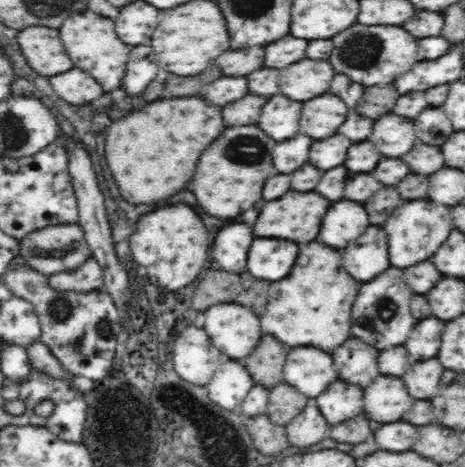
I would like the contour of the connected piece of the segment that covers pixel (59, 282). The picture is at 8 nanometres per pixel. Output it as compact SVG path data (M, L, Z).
M88 258L75 270L64 270L48 276L48 283L56 291L75 291L78 295L88 291L105 290L100 264Z

